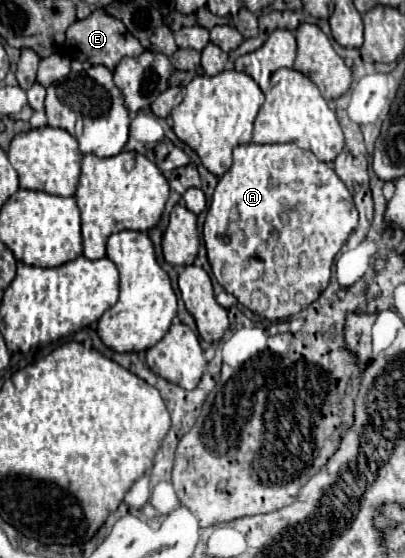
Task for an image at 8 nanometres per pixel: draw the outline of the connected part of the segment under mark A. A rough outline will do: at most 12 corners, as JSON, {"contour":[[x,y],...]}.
{"contour":[[297,144],[233,150],[202,234],[261,318],[313,304],[359,222]]}

